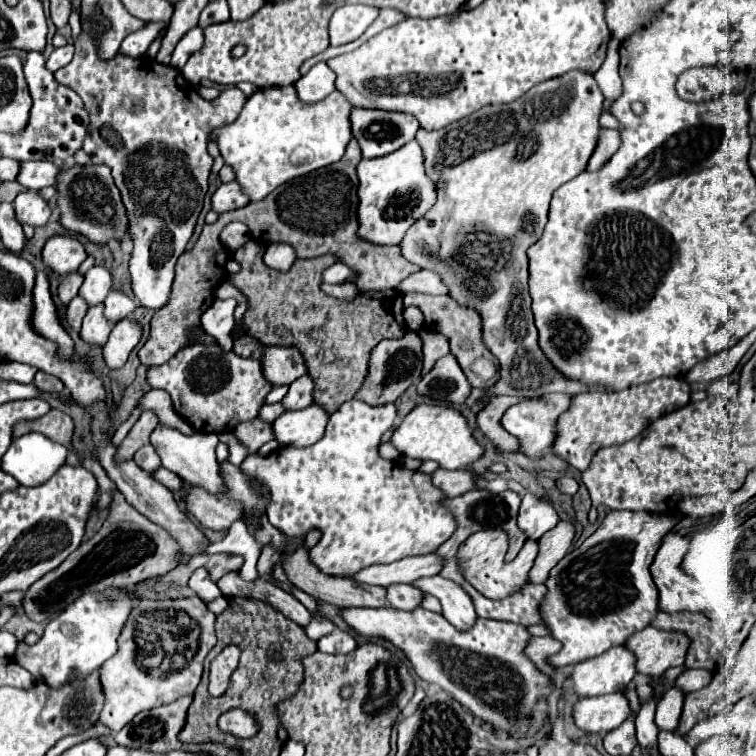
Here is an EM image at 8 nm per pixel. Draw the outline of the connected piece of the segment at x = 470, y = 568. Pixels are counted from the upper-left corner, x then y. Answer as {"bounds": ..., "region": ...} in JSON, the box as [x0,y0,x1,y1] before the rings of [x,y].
{"bounds":[459,529,538,597],"region":[[[485,529],[479,533],[473,533],[459,549],[459,559],[463,567],[463,575],[475,589],[479,589],[483,595],[491,597],[509,597],[509,593],[517,593],[517,589],[523,589],[529,585],[528,573],[533,566],[538,554],[537,542],[528,539],[517,557],[511,562],[505,562],[507,553],[507,535],[499,529]]]}

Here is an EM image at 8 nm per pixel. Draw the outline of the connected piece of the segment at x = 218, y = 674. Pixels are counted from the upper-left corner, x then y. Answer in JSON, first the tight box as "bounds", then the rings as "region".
{"bounds":[209,645,241,697],"region":[[[229,645],[212,661],[209,671],[209,693],[220,697],[228,688],[228,679],[239,664],[241,649]]]}

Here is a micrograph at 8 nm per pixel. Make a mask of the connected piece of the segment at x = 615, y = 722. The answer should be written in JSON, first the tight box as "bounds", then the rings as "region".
{"bounds":[573,693,631,733],"region":[[[623,693],[579,699],[573,713],[577,727],[587,733],[617,729],[629,715],[631,715],[631,707]]]}

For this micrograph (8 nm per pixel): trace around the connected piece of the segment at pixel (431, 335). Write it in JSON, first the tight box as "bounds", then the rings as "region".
{"bounds":[419,327,451,375],"region":[[[423,327],[419,331],[419,335],[423,337],[423,355],[425,355],[425,363],[423,363],[423,375],[429,373],[435,365],[437,359],[445,357],[451,349],[449,349],[449,339],[433,329]]]}

